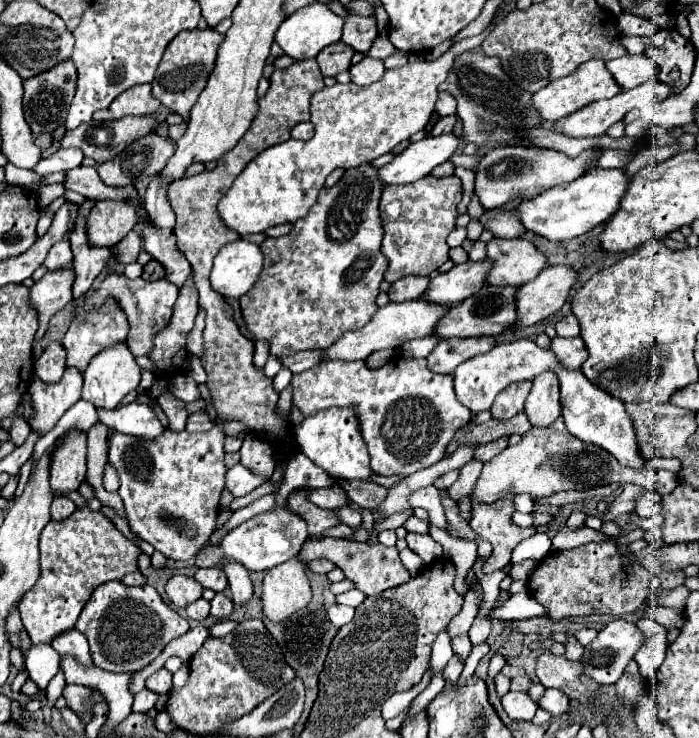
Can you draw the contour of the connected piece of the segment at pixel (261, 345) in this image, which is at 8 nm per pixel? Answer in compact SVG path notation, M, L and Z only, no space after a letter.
M266 341L255 342L254 364L258 368L263 368L270 355L269 344Z

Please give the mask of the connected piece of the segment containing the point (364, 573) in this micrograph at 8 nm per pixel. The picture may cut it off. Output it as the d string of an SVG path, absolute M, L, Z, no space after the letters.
M334 537L306 541L302 545L302 561L310 563L314 559L330 559L332 563L336 563L344 571L344 575L356 583L356 589L360 589L366 595L378 595L390 587L398 587L408 581L408 571L398 557L398 549L386 547L382 543L368 545L368 543L350 541L350 539L334 539Z

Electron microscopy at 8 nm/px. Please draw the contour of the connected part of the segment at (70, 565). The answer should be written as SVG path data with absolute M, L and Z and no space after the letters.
M88 507L76 509L68 519L56 523L50 521L40 535L40 567L42 573L30 589L18 609L22 615L24 629L28 631L34 645L50 645L52 637L74 629L78 615L82 613L92 591L112 579L122 579L124 575L138 571L136 557L140 549L126 539L114 523Z

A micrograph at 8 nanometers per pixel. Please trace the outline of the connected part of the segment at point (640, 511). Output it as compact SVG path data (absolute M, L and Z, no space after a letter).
M646 493L636 501L636 515L642 519L648 519L648 517L660 513L660 505L662 505L662 495Z

